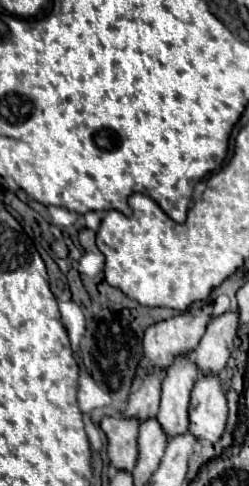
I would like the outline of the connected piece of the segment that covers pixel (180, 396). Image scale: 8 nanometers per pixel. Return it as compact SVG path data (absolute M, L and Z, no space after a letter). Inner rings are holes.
M191 353L179 355L179 359L175 359L173 365L167 369L161 393L161 409L157 413L161 427L167 431L167 437L175 437L187 431L191 391L199 375L201 371Z

